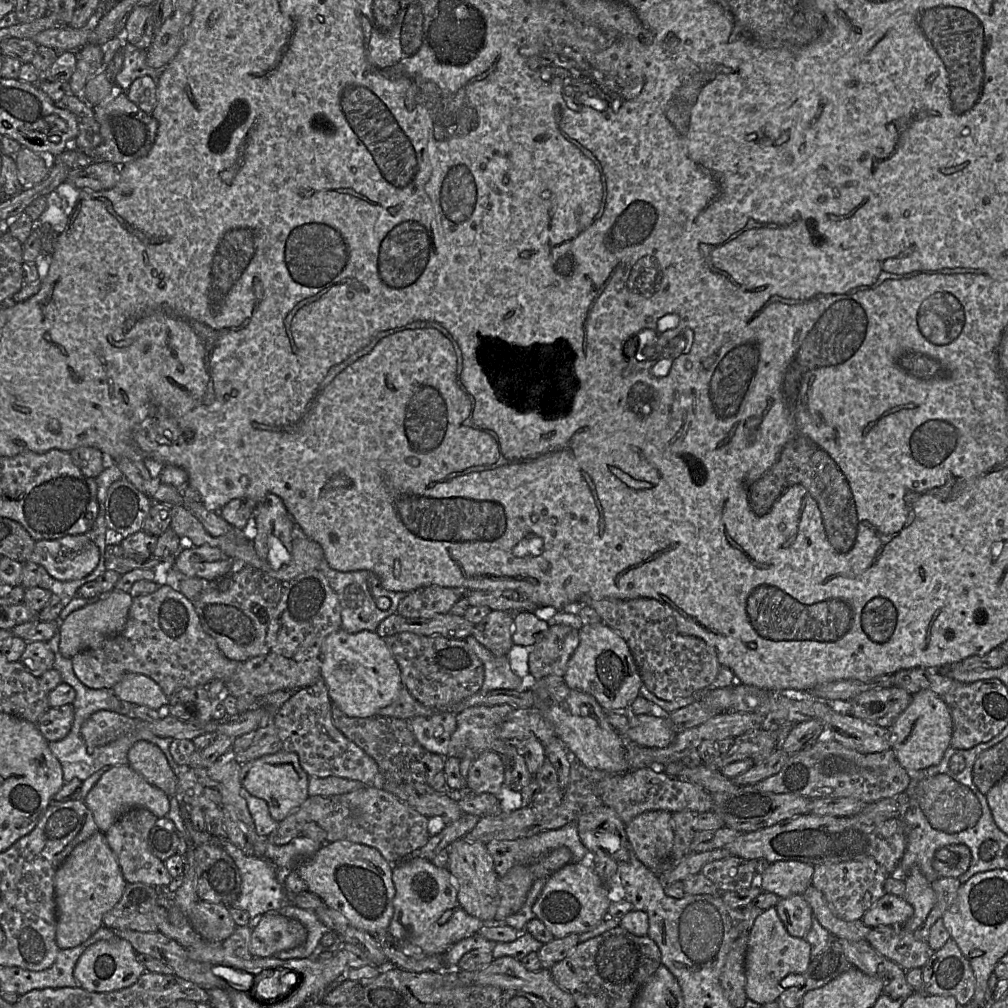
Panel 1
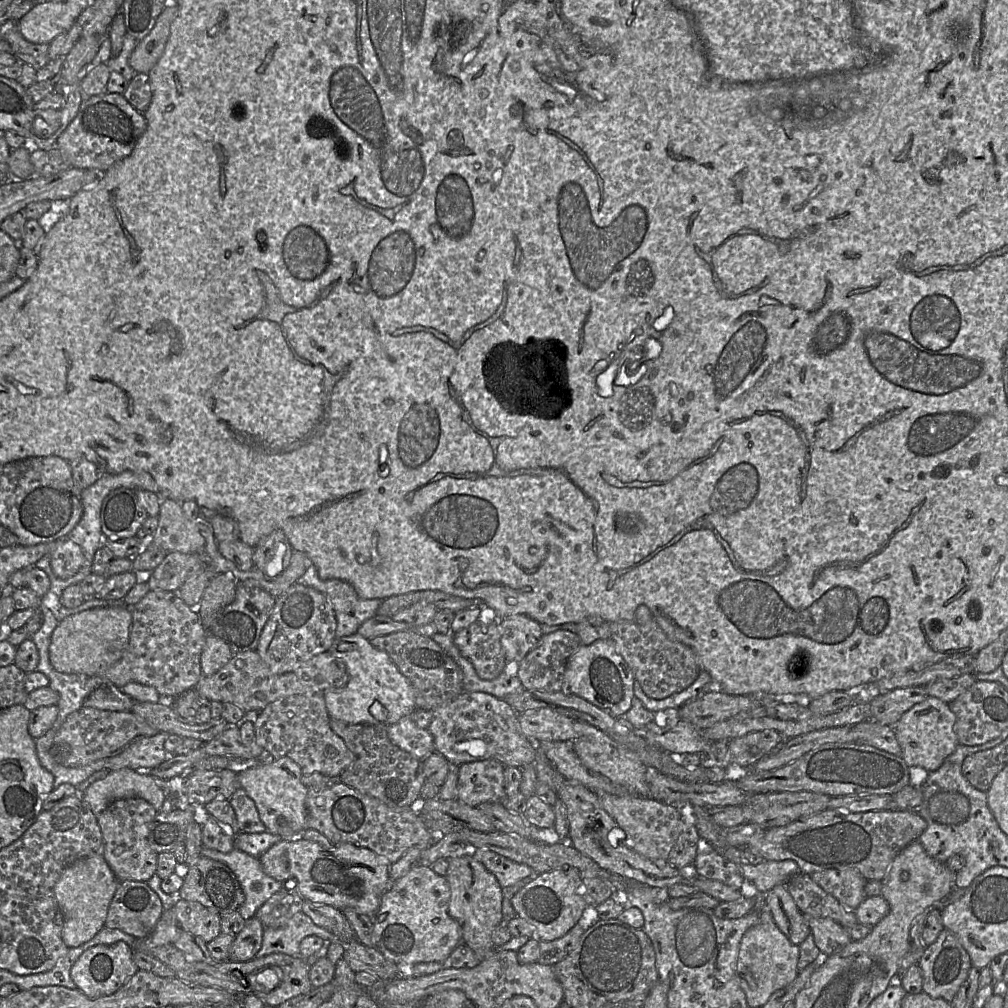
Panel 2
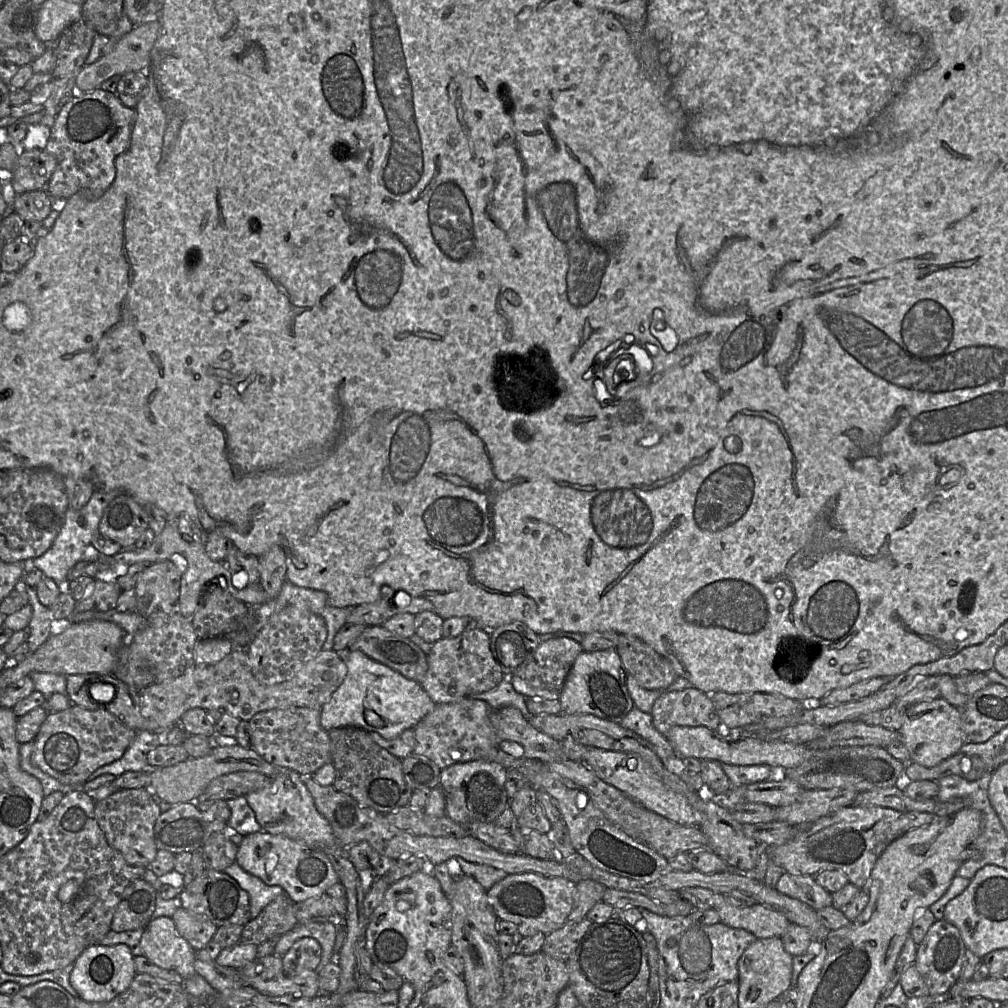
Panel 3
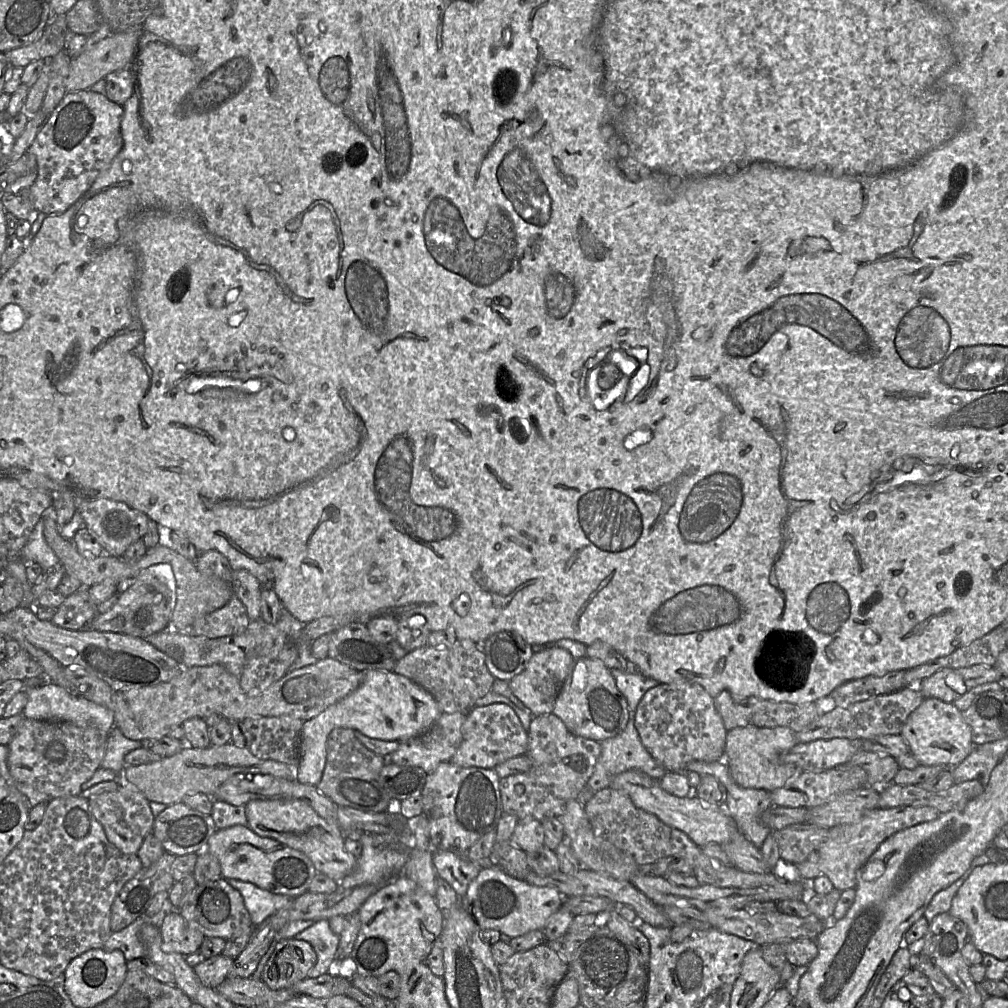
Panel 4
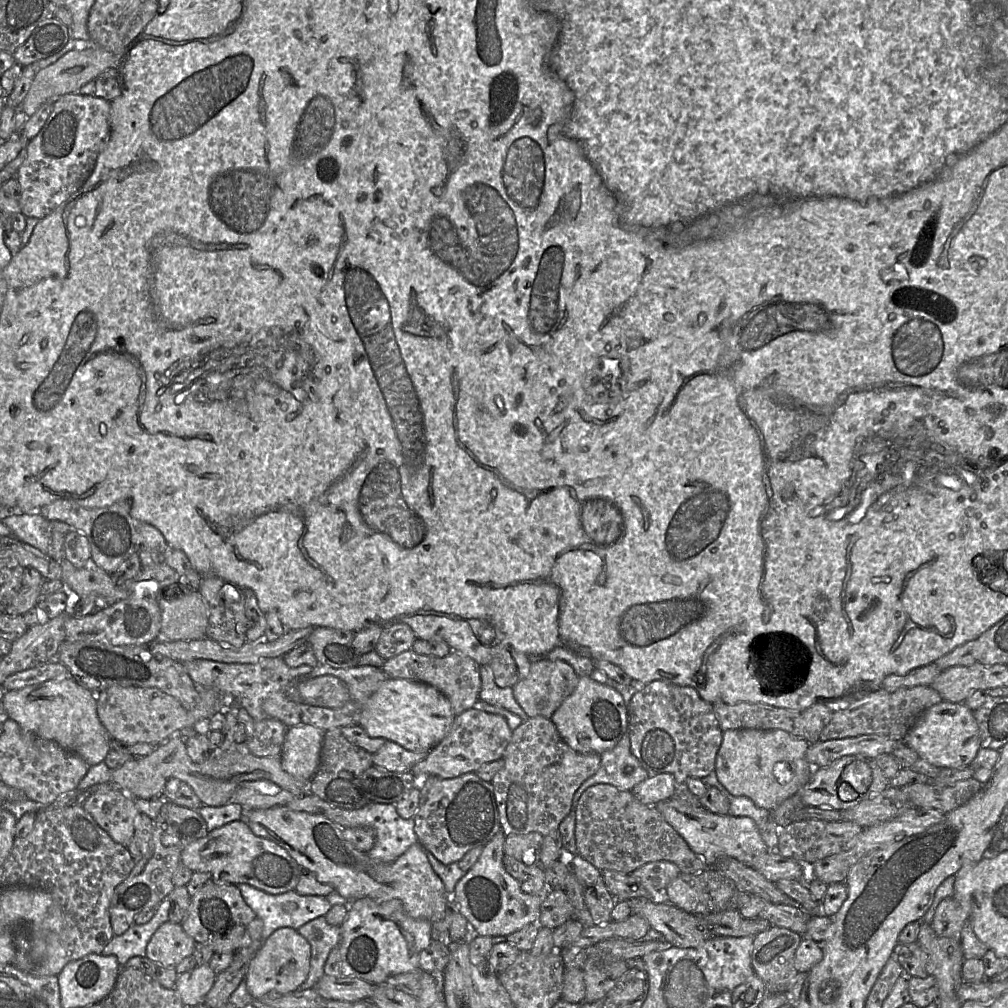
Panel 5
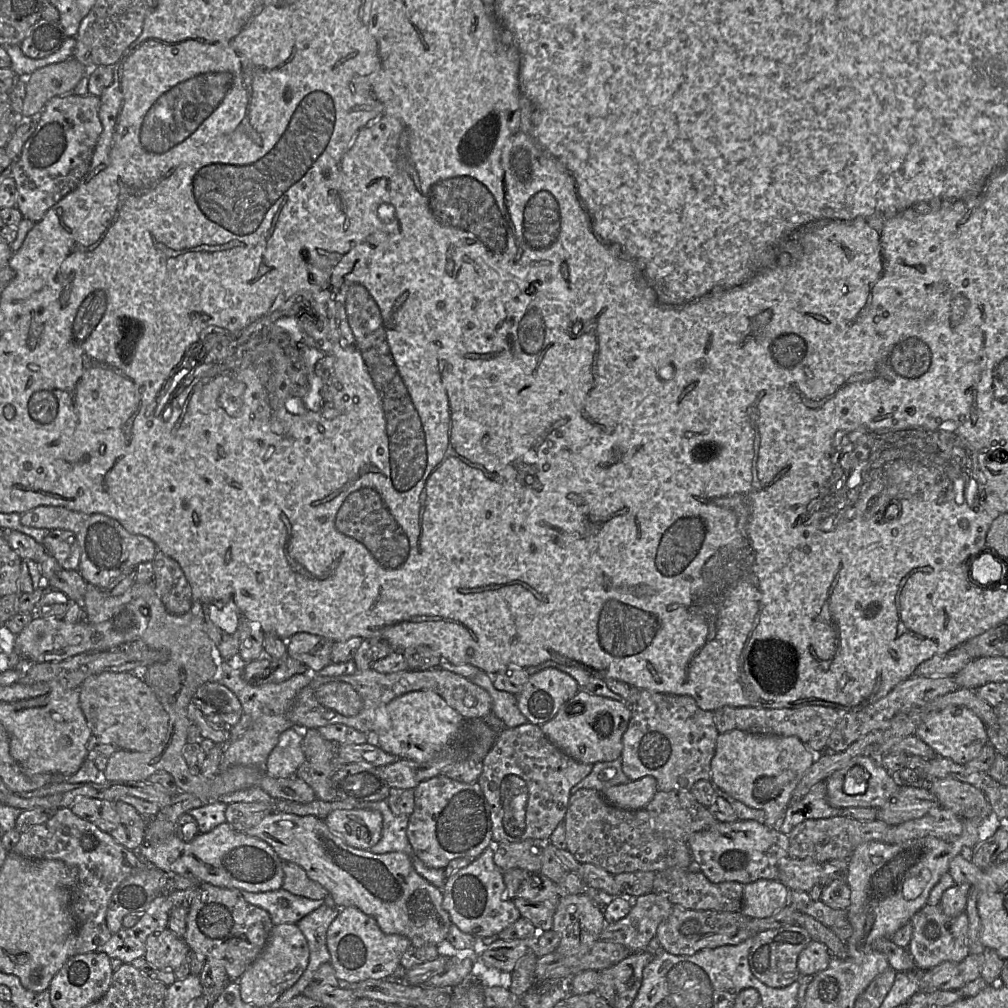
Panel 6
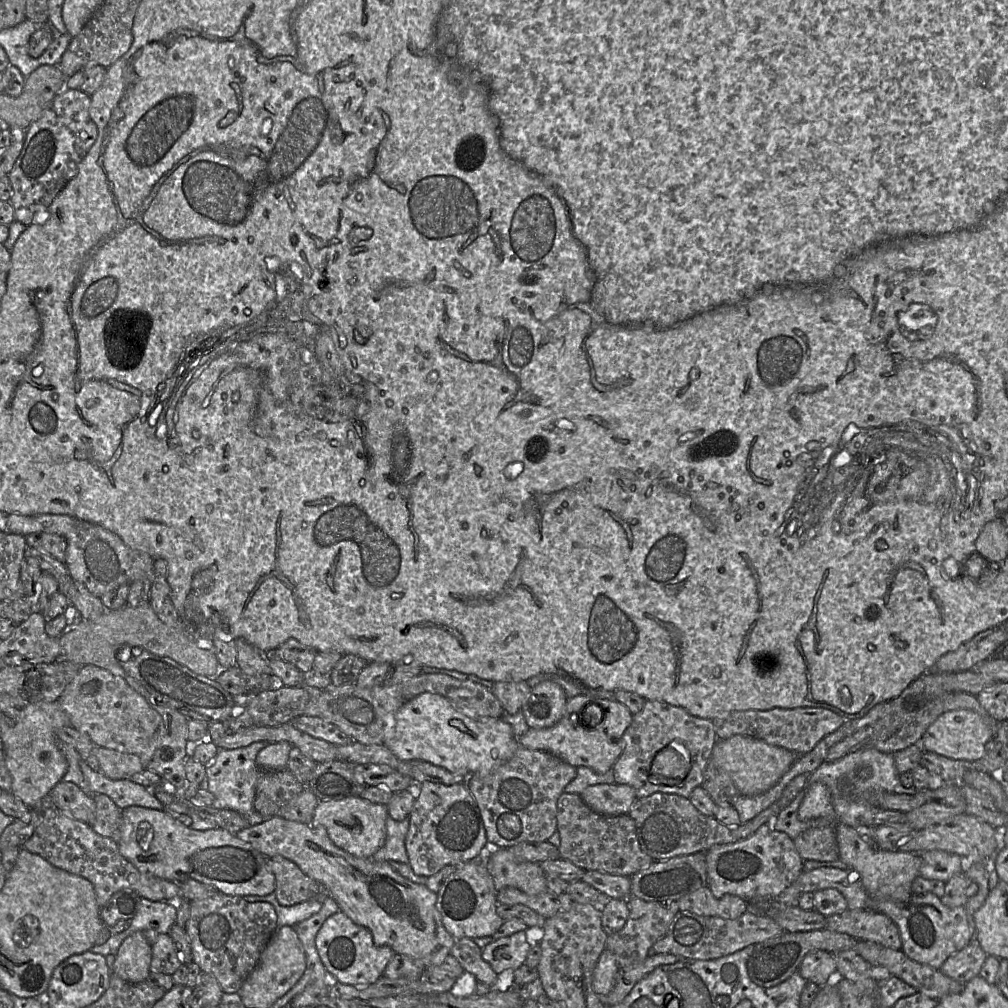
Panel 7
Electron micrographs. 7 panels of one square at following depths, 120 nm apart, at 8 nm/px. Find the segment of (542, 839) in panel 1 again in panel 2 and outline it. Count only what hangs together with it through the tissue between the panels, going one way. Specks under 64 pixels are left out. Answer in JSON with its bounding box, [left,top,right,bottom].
[471,848,533,889]

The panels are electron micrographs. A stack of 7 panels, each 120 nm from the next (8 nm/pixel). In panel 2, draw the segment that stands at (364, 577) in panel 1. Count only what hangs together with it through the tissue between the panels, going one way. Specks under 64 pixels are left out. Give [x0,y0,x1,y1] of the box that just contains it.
[299,565,382,638]

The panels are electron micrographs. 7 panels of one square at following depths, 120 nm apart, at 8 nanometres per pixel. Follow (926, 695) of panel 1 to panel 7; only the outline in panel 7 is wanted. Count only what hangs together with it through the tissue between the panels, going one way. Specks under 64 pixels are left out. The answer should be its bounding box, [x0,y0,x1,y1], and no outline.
[920,709,998,760]

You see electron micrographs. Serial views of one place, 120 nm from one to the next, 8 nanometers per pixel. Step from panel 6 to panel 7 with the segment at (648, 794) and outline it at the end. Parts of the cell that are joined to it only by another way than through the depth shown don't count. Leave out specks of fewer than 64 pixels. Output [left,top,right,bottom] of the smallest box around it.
[580,784,636,816]

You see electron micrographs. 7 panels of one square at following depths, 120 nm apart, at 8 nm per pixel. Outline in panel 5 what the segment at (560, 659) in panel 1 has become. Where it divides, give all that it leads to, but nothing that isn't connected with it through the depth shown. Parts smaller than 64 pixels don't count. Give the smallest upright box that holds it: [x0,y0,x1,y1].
[512,657,579,719]

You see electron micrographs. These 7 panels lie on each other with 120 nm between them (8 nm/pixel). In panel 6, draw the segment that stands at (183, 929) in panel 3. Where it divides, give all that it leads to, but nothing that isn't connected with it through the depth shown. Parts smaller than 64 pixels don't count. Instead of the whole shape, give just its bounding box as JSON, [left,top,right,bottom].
[144,927,190,971]

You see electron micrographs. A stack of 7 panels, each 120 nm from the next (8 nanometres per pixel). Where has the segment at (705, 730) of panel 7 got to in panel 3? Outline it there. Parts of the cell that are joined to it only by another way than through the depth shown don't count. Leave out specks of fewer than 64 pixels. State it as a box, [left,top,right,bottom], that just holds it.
[650,687,723,736]

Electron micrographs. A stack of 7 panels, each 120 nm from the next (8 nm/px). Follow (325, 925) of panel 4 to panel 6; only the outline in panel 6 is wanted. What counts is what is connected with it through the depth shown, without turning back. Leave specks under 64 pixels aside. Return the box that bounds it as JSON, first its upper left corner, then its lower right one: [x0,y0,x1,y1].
[278,907,341,1003]

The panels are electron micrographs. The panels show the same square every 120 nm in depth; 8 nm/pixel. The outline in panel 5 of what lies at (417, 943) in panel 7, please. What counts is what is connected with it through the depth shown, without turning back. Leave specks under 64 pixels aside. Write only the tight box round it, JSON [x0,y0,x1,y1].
[241,806,450,940]

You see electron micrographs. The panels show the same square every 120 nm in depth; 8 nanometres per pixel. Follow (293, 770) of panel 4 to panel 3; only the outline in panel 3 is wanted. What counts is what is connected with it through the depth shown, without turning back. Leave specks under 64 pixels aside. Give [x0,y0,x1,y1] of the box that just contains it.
[150,740,288,805]

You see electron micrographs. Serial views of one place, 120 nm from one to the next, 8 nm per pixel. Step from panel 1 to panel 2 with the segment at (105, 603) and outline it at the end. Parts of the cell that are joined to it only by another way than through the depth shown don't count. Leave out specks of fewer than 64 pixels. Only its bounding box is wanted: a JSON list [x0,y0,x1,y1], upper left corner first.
[49,606,132,676]

